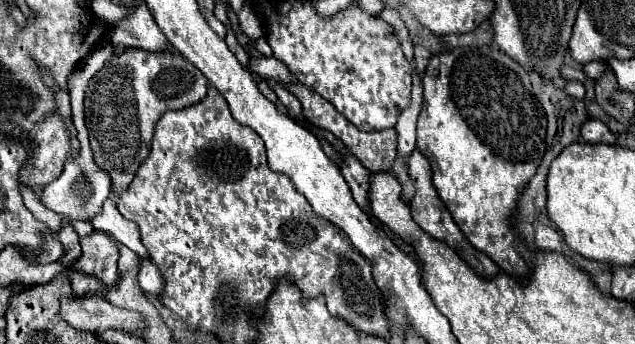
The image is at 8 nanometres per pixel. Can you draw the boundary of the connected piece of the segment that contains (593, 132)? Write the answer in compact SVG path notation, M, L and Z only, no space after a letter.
M587 120L585 126L581 126L581 138L587 144L615 144L615 136L601 120Z

